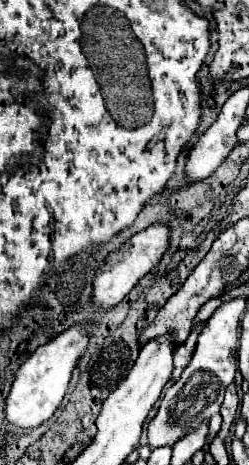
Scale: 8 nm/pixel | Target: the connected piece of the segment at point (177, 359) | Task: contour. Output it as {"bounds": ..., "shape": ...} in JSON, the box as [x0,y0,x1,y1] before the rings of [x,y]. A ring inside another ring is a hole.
{"bounds":[172,322,206,380],"shape":[[[198,322],[198,324],[192,328],[188,340],[176,348],[176,352],[174,352],[174,372],[172,372],[172,380],[178,380],[180,374],[182,374],[182,370],[190,364],[190,356],[194,354],[194,344],[196,344],[196,340],[198,340],[198,336],[200,336],[204,324],[206,324],[206,322]]]}

